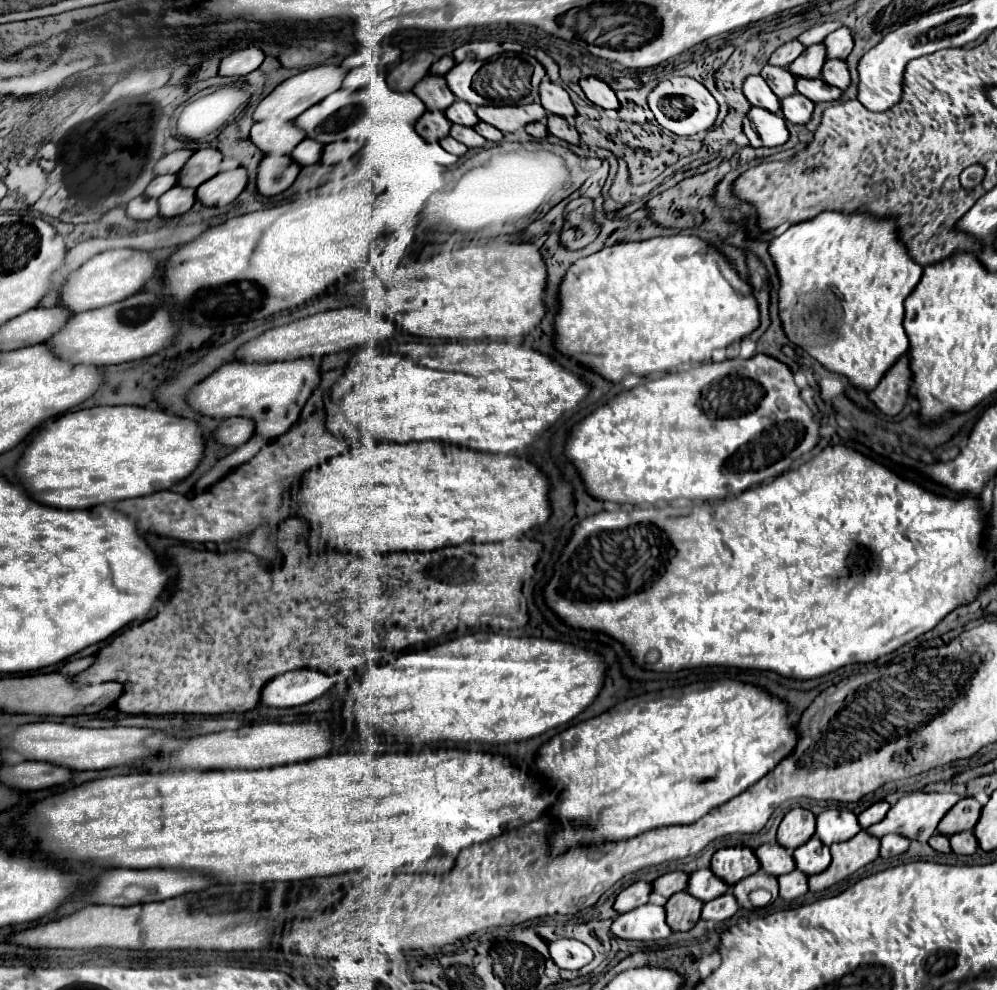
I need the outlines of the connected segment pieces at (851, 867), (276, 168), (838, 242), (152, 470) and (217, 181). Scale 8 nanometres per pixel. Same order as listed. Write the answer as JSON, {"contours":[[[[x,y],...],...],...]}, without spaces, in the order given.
{"contours":[[[[861,830],[857,836],[853,836],[847,842],[833,844],[831,846],[833,860],[831,860],[829,868],[823,870],[821,874],[815,874],[809,878],[809,890],[819,892],[819,890],[825,890],[825,888],[841,882],[843,878],[851,876],[865,864],[877,860],[879,848],[881,848],[881,840],[871,836],[865,830]]],[[[269,154],[259,164],[257,190],[263,196],[281,194],[283,190],[287,190],[295,182],[299,170],[301,170],[301,166],[297,166],[297,162],[293,162],[291,156]]],[[[825,210],[807,222],[793,224],[781,236],[773,238],[769,252],[781,278],[779,308],[789,340],[805,348],[827,370],[845,374],[863,390],[873,390],[881,374],[909,348],[909,338],[903,328],[903,302],[923,274],[923,268],[911,258],[905,242],[897,234],[897,220],[869,212],[843,214]]],[[[97,406],[49,422],[27,446],[17,472],[31,498],[73,510],[169,490],[201,464],[203,454],[205,440],[195,420],[159,408]]],[[[235,168],[213,176],[209,182],[203,182],[195,194],[197,200],[205,206],[227,206],[231,204],[247,186],[247,170]]]]}

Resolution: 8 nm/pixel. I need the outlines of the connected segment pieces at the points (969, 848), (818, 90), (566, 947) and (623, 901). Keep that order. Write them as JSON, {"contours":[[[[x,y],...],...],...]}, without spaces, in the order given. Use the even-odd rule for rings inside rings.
{"contours":[[[[961,832],[951,836],[951,846],[955,854],[975,854],[979,850],[979,842],[973,832]]],[[[797,78],[797,92],[801,92],[803,96],[807,96],[813,102],[839,100],[839,96],[843,94],[835,86],[825,84],[821,78]]],[[[557,940],[549,944],[551,958],[559,968],[565,970],[579,970],[593,960],[593,952],[587,944],[579,940]]],[[[635,882],[635,884],[631,884],[629,888],[625,888],[617,896],[615,910],[619,914],[623,914],[623,912],[629,912],[629,910],[633,910],[637,906],[643,906],[643,904],[649,902],[651,892],[653,892],[653,884],[651,882]]]]}

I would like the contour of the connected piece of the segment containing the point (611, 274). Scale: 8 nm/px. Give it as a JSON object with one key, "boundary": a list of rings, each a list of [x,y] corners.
{"boundary":[[[671,234],[671,236],[657,236],[657,238],[649,238],[649,240],[641,240],[641,242],[619,242],[615,246],[603,248],[597,254],[591,254],[587,258],[577,260],[569,270],[567,276],[561,284],[561,312],[555,320],[555,346],[563,352],[569,354],[573,358],[577,358],[579,362],[583,362],[585,366],[589,366],[591,370],[599,372],[601,376],[605,376],[611,382],[621,382],[625,378],[625,374],[635,372],[635,374],[655,374],[655,372],[667,372],[673,366],[681,366],[681,364],[693,364],[693,362],[707,362],[711,358],[711,352],[717,348],[727,348],[733,342],[745,338],[747,334],[755,332],[761,324],[761,312],[759,312],[759,302],[753,296],[753,286],[749,280],[741,278],[735,264],[723,254],[719,252],[709,240],[703,240],[699,236],[685,236],[685,234]]]}

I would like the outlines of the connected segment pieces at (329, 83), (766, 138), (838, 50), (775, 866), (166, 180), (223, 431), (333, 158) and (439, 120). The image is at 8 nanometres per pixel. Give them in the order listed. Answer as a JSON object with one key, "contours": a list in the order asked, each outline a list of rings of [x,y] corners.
{"contours":[[[[321,64],[315,68],[307,68],[303,72],[299,72],[297,76],[285,80],[283,84],[279,84],[267,98],[263,98],[259,102],[259,106],[255,108],[253,118],[255,120],[265,120],[265,118],[283,118],[283,120],[295,120],[297,114],[305,112],[309,106],[321,102],[321,98],[329,96],[331,92],[341,88],[343,78],[347,76],[347,70],[335,64]]],[[[761,108],[749,110],[743,122],[743,130],[751,146],[781,146],[789,138],[785,118]]],[[[841,26],[839,30],[835,30],[825,38],[825,46],[827,46],[827,58],[847,58],[855,46],[851,30],[847,26]]],[[[763,844],[755,850],[761,868],[771,876],[783,876],[795,870],[793,856],[779,844]]],[[[165,174],[165,176],[157,176],[145,190],[147,196],[151,198],[159,198],[161,194],[165,194],[167,190],[171,190],[177,184],[177,174]]],[[[225,418],[215,430],[215,438],[221,444],[241,446],[255,434],[255,422],[251,418]]],[[[345,140],[345,142],[331,142],[329,146],[323,148],[323,158],[321,162],[323,164],[337,164],[341,160],[347,160],[351,158],[357,150],[361,150],[361,142],[351,142],[351,140]]],[[[435,110],[435,112],[425,112],[417,120],[415,128],[427,142],[439,142],[441,138],[445,138],[449,134],[451,122],[443,110]]]]}

